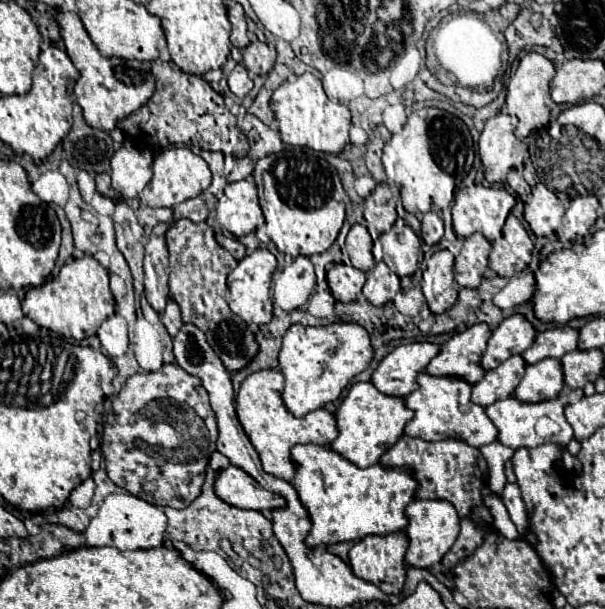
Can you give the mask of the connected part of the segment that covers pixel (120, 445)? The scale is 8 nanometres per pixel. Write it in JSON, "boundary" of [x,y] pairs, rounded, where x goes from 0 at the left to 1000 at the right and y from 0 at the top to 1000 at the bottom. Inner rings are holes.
{"boundary":[[[269,598],[263,611],[220,614],[217,621],[210,621],[207,634],[187,657],[187,670],[175,686],[167,719],[167,742],[174,752],[177,782],[197,801],[207,801],[210,808],[256,831],[309,834],[329,814],[339,785],[339,768],[345,762],[345,745],[355,742],[355,722],[355,680],[345,667],[345,650],[342,640],[332,634],[332,624],[306,611],[296,598]],[[322,670],[339,670],[342,700],[336,700],[336,690],[329,686],[329,677]]]}

